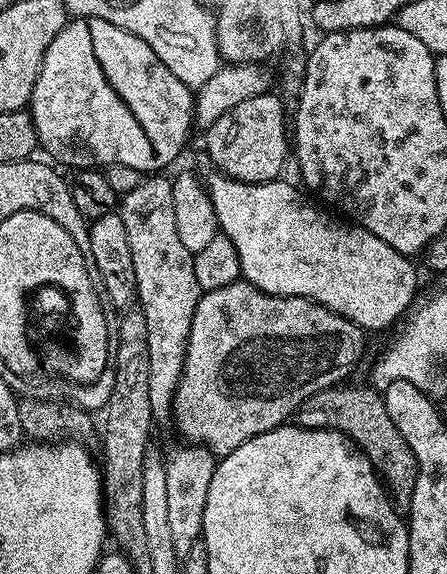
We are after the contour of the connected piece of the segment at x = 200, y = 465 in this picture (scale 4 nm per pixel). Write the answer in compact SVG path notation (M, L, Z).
M180 444L176 451L167 455L166 496L168 497L168 524L170 540L174 542L174 552L182 556L190 552L194 542L201 541L204 532L204 509L206 492L210 490L210 480L216 471L217 455L199 444Z

